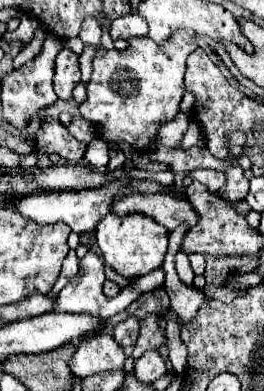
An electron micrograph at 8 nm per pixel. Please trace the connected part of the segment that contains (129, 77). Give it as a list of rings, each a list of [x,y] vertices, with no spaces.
[[[95,19],[83,21],[79,37],[85,45],[95,45],[97,49],[93,75],[87,83],[87,99],[79,105],[81,117],[101,125],[105,139],[111,143],[125,141],[133,149],[151,151],[155,147],[159,125],[171,121],[179,113],[179,103],[185,93],[185,61],[197,49],[195,37],[179,29],[163,45],[157,45],[149,37],[129,37],[129,47],[125,51],[107,51],[101,47],[101,27]]]

